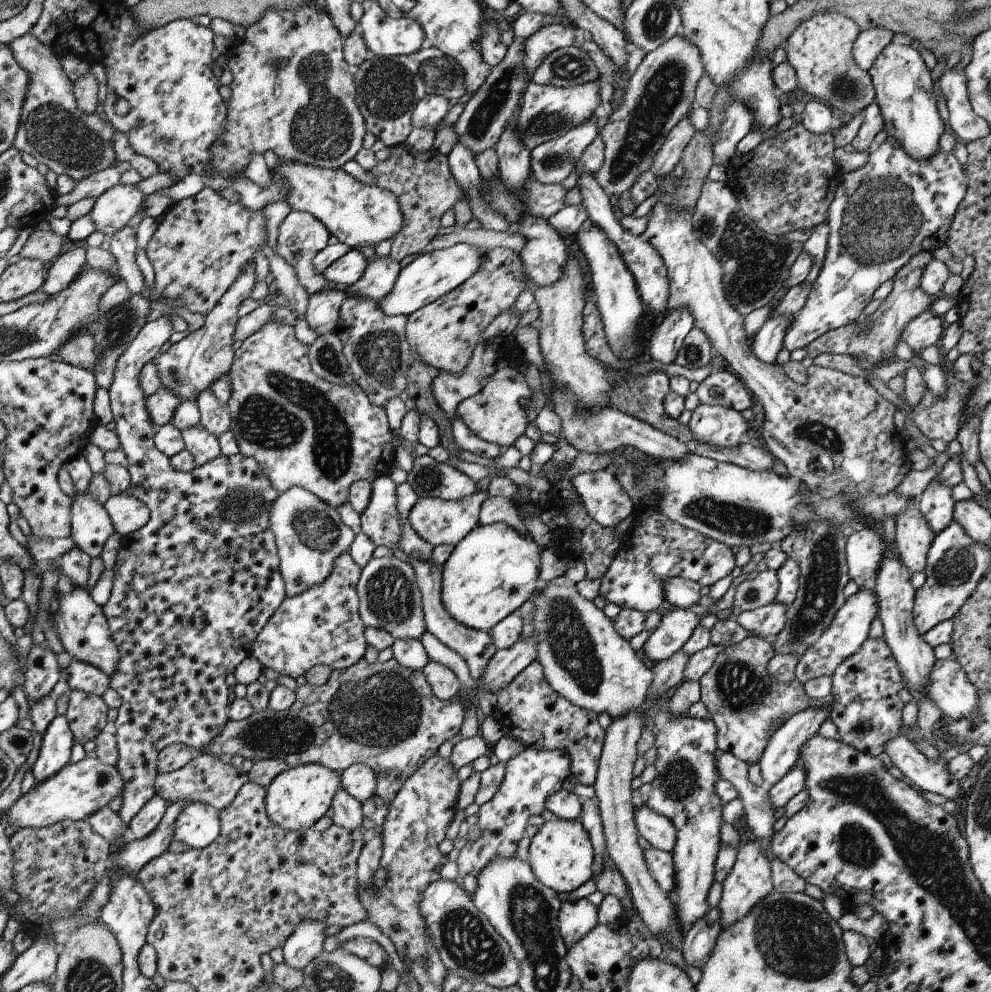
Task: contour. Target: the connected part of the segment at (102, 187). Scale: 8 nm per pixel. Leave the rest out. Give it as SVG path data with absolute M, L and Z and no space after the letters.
M121 162L116 167L108 167L99 173L91 174L86 180L80 181L71 192L57 196L55 199L56 206L66 206L68 208L71 204L82 199L97 199L110 188L120 184L120 176L131 167L129 162Z

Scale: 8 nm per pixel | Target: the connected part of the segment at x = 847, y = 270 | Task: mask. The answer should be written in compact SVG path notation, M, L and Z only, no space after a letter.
M892 137L870 153L865 166L844 174L828 211L830 232L823 266L804 306L797 312L796 321L784 335L783 347L790 352L806 348L824 333L862 319L869 311L867 304L870 304L872 295L881 284L893 279L898 269L916 253L932 252L945 244L958 205L966 194L967 182L964 166L951 152L939 150L931 159L917 161L906 155L901 144Z

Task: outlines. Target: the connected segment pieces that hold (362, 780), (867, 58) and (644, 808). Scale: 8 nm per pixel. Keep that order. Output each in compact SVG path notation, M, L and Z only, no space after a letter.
M355 763L340 772L341 786L361 803L375 795L377 776L365 764Z
M874 27L860 31L853 44L853 57L856 64L862 70L870 70L876 57L892 40L894 40L894 33L884 27Z
M644 804L635 807L635 823L638 832L648 840L650 846L669 853L673 852L677 841L677 830L669 818Z

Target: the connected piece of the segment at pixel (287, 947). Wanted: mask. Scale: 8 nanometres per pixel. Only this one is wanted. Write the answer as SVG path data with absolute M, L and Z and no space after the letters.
M302 921L283 946L283 962L293 969L302 971L313 958L316 958L316 955L324 950L325 929L324 923Z

